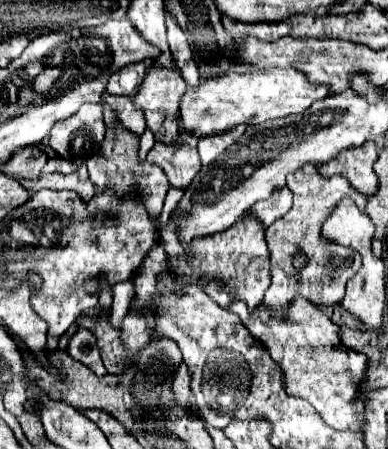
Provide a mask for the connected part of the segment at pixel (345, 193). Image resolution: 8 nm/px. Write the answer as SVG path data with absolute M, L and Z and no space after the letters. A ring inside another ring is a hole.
M306 164L294 173L286 177L287 187L293 193L293 209L289 215L277 219L267 227L265 239L271 253L271 287L265 293L265 305L271 307L271 311L277 317L285 317L289 303L293 297L305 297L313 305L335 305L341 303L345 295L345 283L347 275L337 275L337 267L331 265L331 243L321 235L323 221L333 211L335 205L339 205L341 199L349 197L361 211L367 209L367 197L361 195L351 187L351 183L339 175L335 177L321 177L317 166ZM293 227L299 229L299 235L293 235ZM297 249L307 257L307 265L303 269L295 269L291 265L293 257L297 255Z

